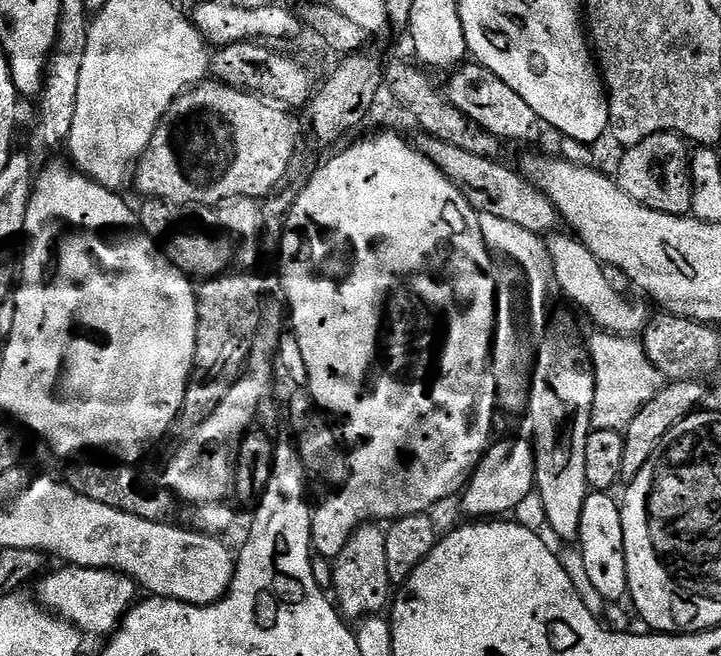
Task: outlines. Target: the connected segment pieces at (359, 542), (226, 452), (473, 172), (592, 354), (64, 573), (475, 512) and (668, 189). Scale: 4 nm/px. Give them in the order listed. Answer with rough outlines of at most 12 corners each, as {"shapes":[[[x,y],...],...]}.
{"shapes":[[[383,527],[356,529],[334,557],[331,591],[345,621],[389,607]],[[281,305],[261,307],[240,380],[169,458],[192,506],[229,499],[236,450],[272,392]],[[425,134],[420,153],[474,211],[537,234],[556,207],[517,169]],[[593,331],[592,426],[624,429],[660,393],[639,339]],[[60,566],[39,603],[81,633],[111,637],[138,585],[108,568]],[[531,439],[489,447],[459,497],[468,518],[515,513],[536,487]],[[675,132],[623,149],[616,185],[655,212],[692,210],[690,148]]]}

